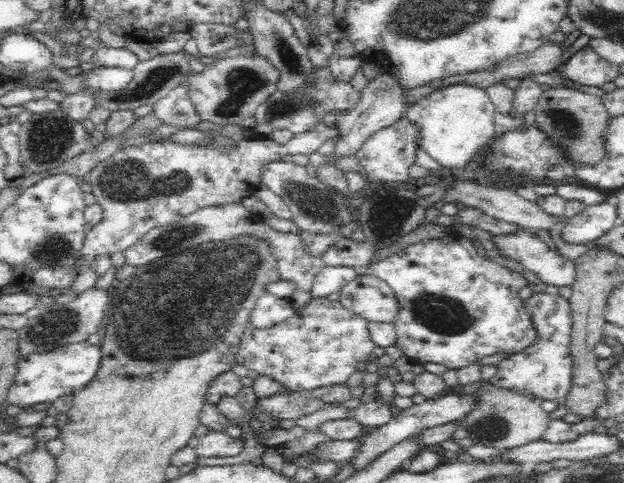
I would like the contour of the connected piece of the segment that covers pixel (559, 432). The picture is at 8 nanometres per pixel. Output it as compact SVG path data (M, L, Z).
M597 415L582 419L579 423L565 423L561 419L550 419L542 439L553 444L568 443L577 440L581 435L594 432L601 423L602 419Z

